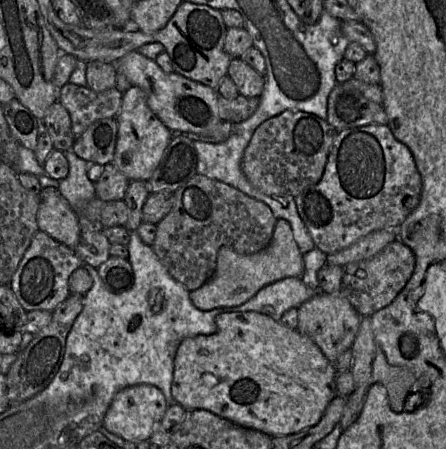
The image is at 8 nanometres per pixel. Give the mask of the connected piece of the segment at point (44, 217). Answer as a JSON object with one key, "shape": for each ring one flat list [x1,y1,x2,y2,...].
{"shape":[[59,191,41,200,37,224,39,230,72,249,80,240,79,218]]}

